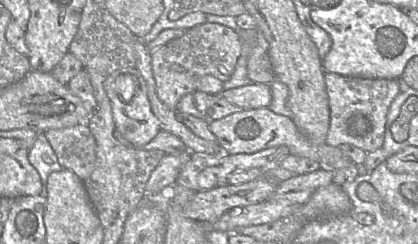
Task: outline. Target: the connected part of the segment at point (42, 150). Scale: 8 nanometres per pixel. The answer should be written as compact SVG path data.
M39 133L34 145L28 150L28 160L40 175L42 183L40 195L46 197L48 176L54 171L62 170L63 167L59 164L44 133Z

